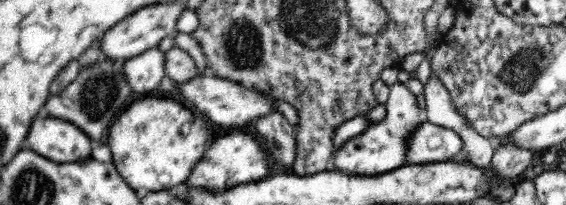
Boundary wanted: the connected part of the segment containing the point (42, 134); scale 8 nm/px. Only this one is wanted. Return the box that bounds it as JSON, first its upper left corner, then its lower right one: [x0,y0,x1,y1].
[24,117,92,162]

